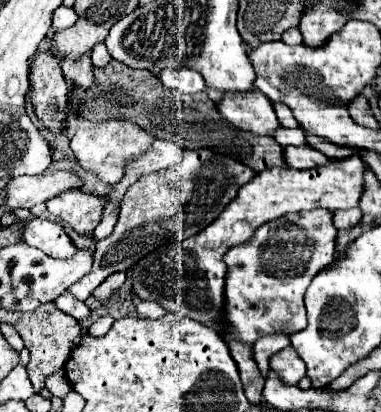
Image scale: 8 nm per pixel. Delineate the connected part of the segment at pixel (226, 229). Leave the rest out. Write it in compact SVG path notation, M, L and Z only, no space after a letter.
M359 154L339 160L333 166L329 164L313 170L263 170L255 176L255 180L239 188L239 196L235 196L235 200L231 200L231 204L227 204L227 208L223 208L223 212L207 228L203 228L203 232L183 240L183 244L171 244L169 248L163 246L139 260L131 276L133 290L141 300L155 300L179 316L187 316L207 324L209 328L217 328L221 324L219 308L223 308L223 284L227 272L221 260L223 254L229 248L247 242L261 224L283 214L313 208L355 208L363 196L363 172L365 162L359 158Z

